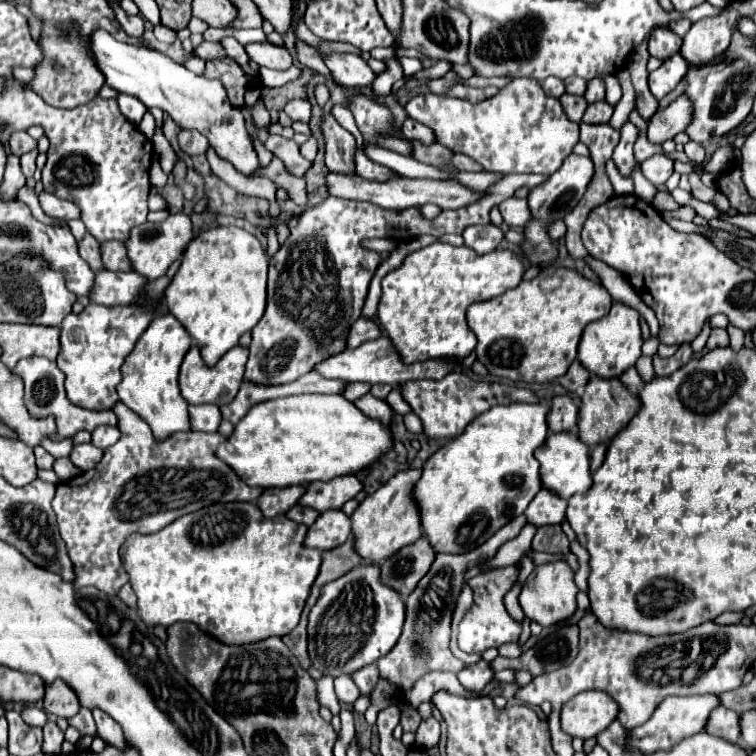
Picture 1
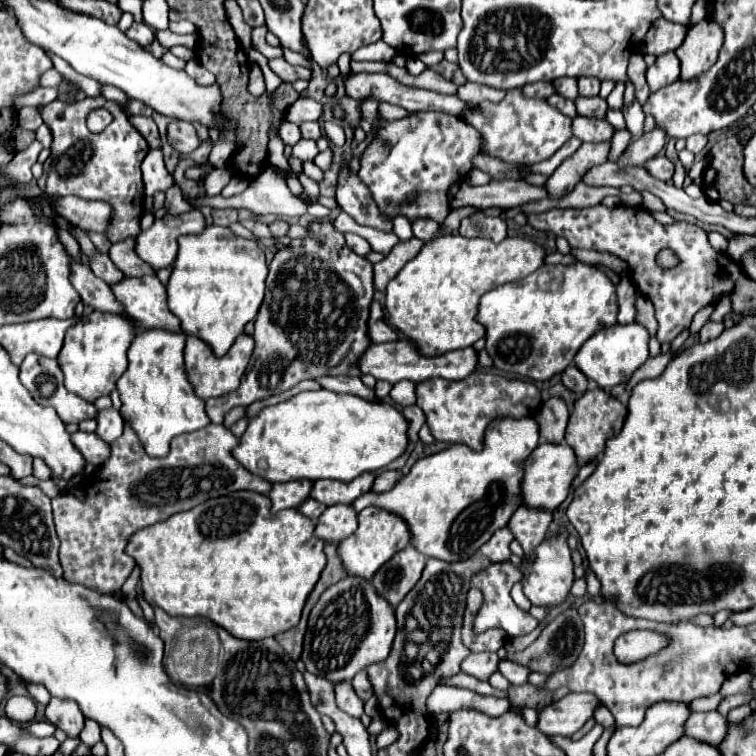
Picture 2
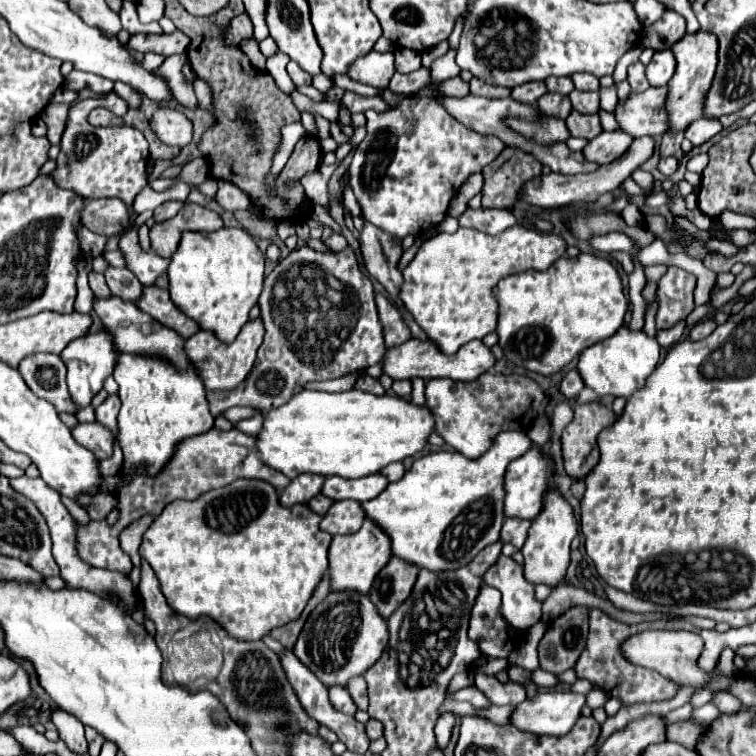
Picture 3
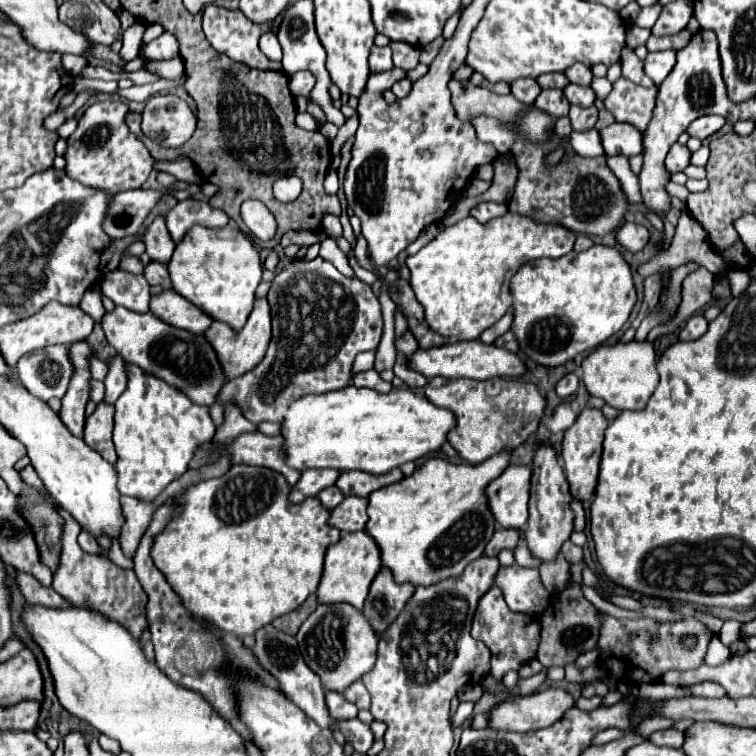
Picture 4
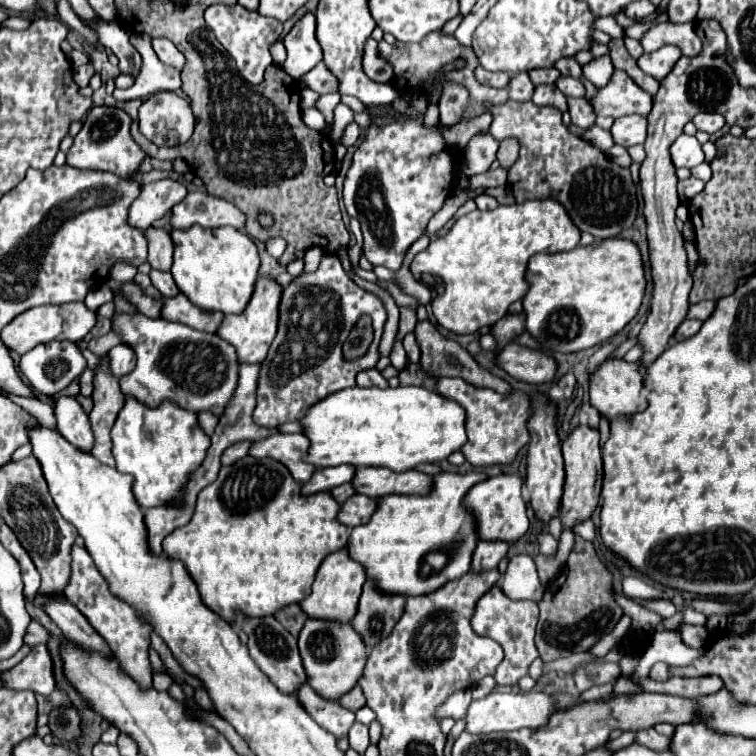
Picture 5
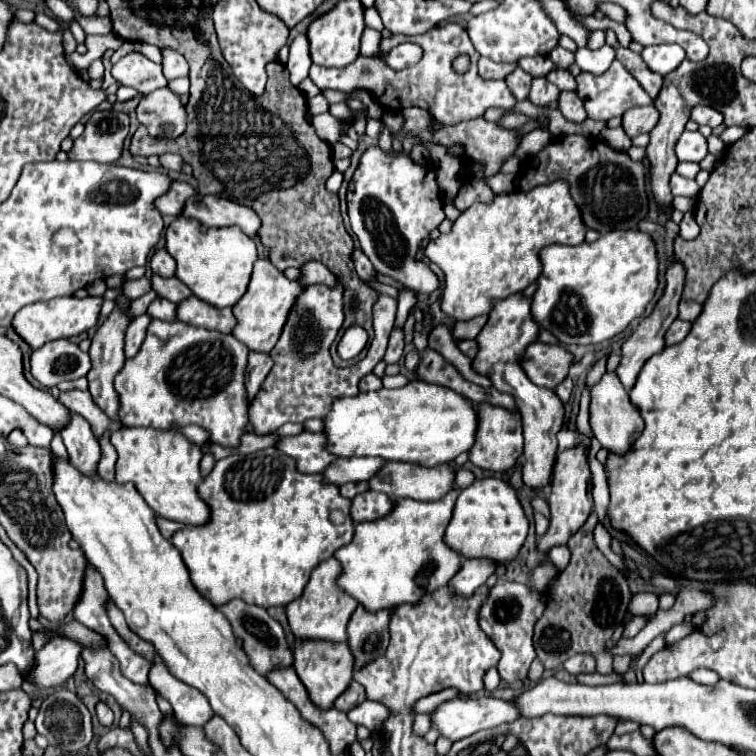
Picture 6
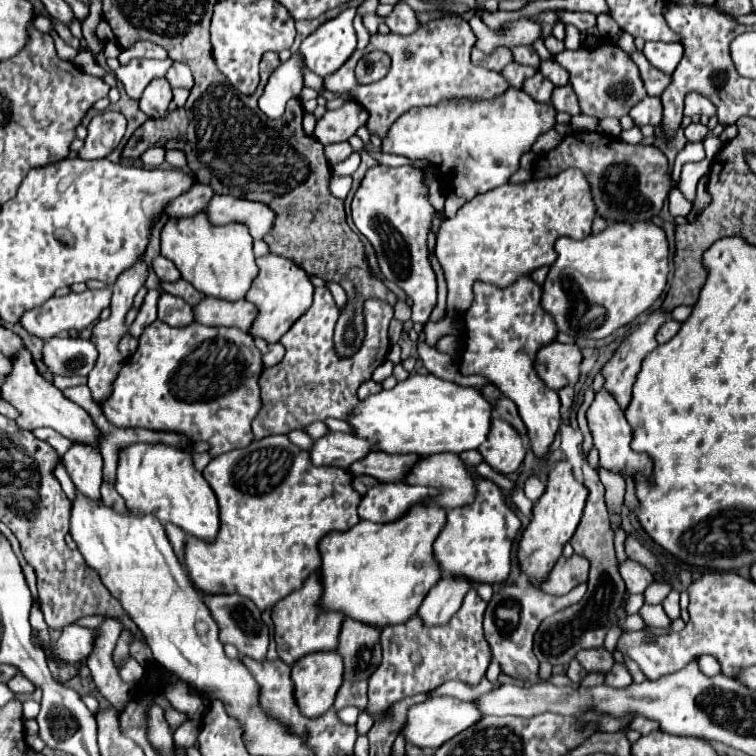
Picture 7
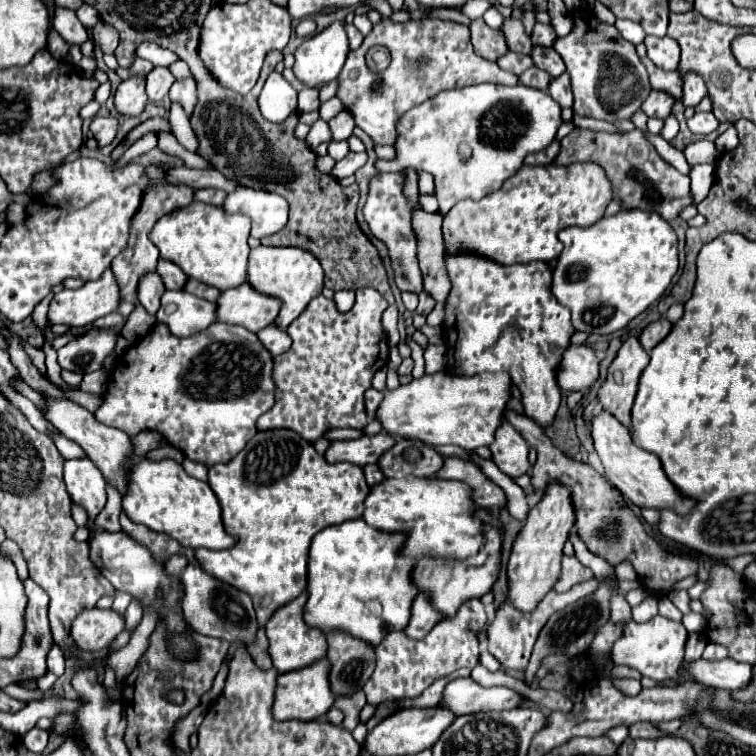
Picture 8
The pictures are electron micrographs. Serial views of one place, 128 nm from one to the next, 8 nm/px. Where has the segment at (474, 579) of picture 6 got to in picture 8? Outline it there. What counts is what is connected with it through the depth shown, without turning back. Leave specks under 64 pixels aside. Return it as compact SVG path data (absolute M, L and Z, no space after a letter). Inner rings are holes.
M418 594L412 602L412 610L410 610L410 622L404 628L404 634L412 640L420 640L424 638L432 626L440 620L442 616L430 606L430 602L426 600L426 594Z

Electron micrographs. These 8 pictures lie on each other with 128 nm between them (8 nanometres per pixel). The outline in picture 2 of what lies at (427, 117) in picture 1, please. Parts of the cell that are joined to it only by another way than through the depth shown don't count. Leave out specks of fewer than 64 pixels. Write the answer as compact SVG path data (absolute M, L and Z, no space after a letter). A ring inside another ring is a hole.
M510 90L506 98L498 104L482 102L476 112L468 112L464 116L468 124L472 124L484 138L484 150L490 156L498 156L512 164L536 164L550 158L564 142L572 136L570 118L560 114L546 100L526 98L522 90Z

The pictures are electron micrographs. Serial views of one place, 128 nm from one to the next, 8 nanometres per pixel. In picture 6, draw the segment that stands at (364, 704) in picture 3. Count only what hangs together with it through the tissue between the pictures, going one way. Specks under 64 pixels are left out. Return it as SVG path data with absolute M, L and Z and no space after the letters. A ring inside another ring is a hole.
M350 682L350 686L344 690L344 694L334 702L334 708L348 712L350 708L362 704L366 700L366 690L362 690L362 684L358 682Z

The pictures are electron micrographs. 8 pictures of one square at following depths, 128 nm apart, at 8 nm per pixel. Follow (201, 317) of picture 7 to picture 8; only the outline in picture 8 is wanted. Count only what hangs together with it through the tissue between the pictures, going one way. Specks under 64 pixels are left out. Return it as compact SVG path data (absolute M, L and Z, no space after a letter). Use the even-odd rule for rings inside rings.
M248 282L224 290L216 304L218 322L238 324L252 332L258 332L272 324L278 316L278 310L282 308L282 302L278 302L278 298L254 290Z

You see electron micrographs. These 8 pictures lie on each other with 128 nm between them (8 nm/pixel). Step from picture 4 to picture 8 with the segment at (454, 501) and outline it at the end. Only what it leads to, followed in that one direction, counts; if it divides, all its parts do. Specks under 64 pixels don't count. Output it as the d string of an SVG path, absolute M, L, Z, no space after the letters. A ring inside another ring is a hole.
M362 518L346 520L330 528L320 530L312 538L308 556L308 600L304 604L304 622L310 628L330 632L346 632L370 646L378 646L388 632L402 630L410 618L410 604L418 590L412 586L410 558L400 558L398 548L402 546L402 534L386 534L370 528Z

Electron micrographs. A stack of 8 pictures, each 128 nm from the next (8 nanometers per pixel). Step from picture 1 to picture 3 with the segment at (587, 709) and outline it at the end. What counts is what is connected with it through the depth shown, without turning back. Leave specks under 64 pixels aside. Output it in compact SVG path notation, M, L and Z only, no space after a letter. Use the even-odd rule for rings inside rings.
M560 690L540 692L538 696L518 704L510 714L510 722L514 722L518 730L562 736L568 734L570 728L580 718L584 702L586 696L576 692L560 692Z

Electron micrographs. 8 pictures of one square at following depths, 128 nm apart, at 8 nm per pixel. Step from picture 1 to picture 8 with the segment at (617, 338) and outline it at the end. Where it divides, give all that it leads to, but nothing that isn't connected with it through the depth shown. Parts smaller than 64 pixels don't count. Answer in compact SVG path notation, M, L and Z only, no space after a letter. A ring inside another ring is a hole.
M600 412L592 420L592 438L594 448L604 464L604 472L608 480L638 508L654 508L654 510L674 510L676 514L690 514L694 508L694 498L682 498L676 492L676 486L666 478L662 464L656 454L642 450L634 444L632 434L608 412Z

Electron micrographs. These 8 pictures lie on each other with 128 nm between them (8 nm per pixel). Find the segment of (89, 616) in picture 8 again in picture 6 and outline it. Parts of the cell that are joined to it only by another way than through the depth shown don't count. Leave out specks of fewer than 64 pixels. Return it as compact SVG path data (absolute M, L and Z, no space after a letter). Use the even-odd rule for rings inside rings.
M54 636L42 650L36 652L36 664L26 680L32 680L42 688L58 688L76 672L80 658L82 658L82 644L80 642L76 642L68 636Z

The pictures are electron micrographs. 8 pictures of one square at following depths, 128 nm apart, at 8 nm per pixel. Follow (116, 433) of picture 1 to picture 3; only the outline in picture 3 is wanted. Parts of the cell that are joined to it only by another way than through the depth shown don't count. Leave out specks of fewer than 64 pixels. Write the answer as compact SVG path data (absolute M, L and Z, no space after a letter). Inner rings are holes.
M112 394L102 402L102 406L96 408L96 420L102 422L104 426L108 426L112 432L116 432L118 410L120 410L120 398L118 398L118 394ZM114 442L114 454L108 460L100 462L100 470L102 470L104 476L112 476L112 474L116 474L120 470L120 466L122 466L122 450Z

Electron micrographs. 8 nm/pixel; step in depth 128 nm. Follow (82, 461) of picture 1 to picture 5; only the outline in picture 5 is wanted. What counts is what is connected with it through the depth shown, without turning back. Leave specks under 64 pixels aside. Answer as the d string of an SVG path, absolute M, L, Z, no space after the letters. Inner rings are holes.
M102 356L100 366L94 368L92 400L94 400L94 408L90 412L90 424L92 424L94 438L96 438L92 456L98 458L102 464L114 468L110 430L112 430L126 398L118 386L118 378L110 370L108 356Z

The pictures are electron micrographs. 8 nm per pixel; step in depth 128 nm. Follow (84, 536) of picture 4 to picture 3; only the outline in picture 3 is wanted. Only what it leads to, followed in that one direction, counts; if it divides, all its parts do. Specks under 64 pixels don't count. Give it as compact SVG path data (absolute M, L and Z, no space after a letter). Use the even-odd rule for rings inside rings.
M62 496L62 502L64 502L64 505L68 508L70 514L72 514L72 516L78 521L80 525L85 526L88 524L90 517L83 508L64 496Z

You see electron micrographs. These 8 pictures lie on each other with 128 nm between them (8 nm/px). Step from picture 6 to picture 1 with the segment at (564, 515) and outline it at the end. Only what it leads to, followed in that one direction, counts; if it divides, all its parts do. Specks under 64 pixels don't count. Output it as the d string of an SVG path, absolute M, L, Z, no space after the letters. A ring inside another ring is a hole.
M592 376L586 384L586 390L582 394L580 410L578 410L578 438L586 442L588 446L606 444L610 442L638 412L640 402L634 394L630 394L620 380L604 380L598 376Z

